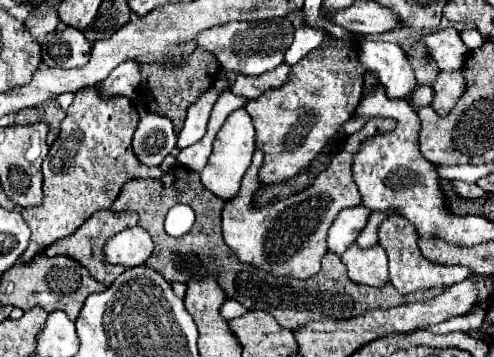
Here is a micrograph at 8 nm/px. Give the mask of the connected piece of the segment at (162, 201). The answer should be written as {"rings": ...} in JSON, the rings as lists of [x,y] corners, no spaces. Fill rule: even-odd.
{"rings":[[[177,164],[169,172],[165,172],[161,178],[127,182],[119,198],[113,202],[111,212],[113,214],[123,214],[123,212],[139,214],[139,226],[145,228],[155,242],[155,250],[145,260],[145,266],[159,272],[167,282],[189,282],[189,280],[213,276],[219,282],[219,286],[227,292],[229,298],[241,302],[247,310],[263,310],[271,314],[287,330],[295,330],[297,326],[303,326],[311,320],[351,318],[373,308],[393,308],[393,306],[403,306],[411,302],[427,302],[443,292],[443,288],[439,288],[439,290],[427,290],[427,292],[421,290],[421,292],[403,296],[393,288],[391,282],[385,282],[383,286],[357,284],[347,276],[347,266],[343,264],[341,256],[331,254],[331,252],[323,256],[321,272],[311,276],[309,280],[269,278],[261,270],[255,270],[253,266],[243,266],[241,262],[235,262],[235,258],[231,258],[231,252],[227,250],[223,236],[221,236],[221,218],[219,218],[221,208],[223,208],[223,200],[211,194],[199,182],[199,174]],[[175,204],[189,204],[195,210],[197,224],[191,228],[189,236],[173,238],[163,230],[165,214]]]}

